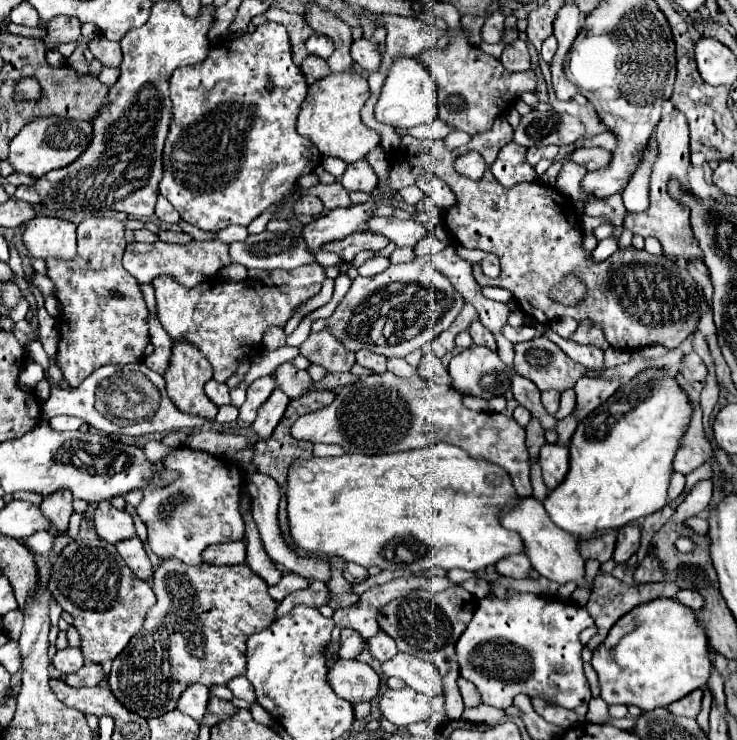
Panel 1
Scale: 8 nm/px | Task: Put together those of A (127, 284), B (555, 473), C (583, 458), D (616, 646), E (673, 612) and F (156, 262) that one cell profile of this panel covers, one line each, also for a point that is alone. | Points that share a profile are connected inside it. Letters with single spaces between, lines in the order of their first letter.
A
B
C
D E
F

